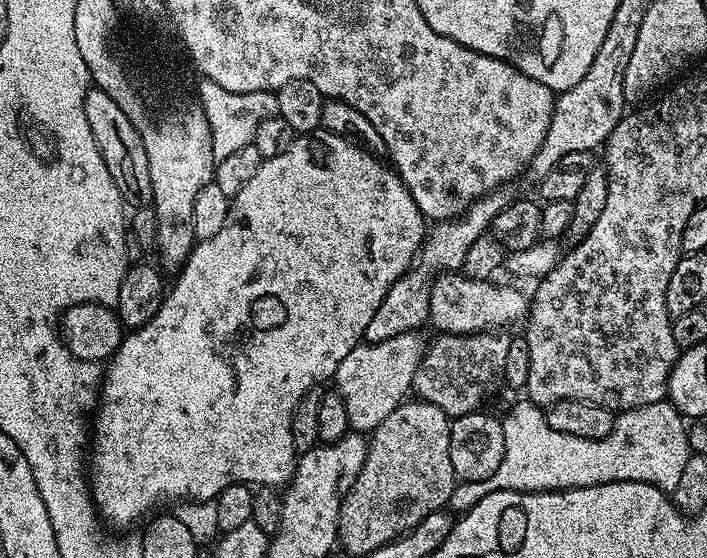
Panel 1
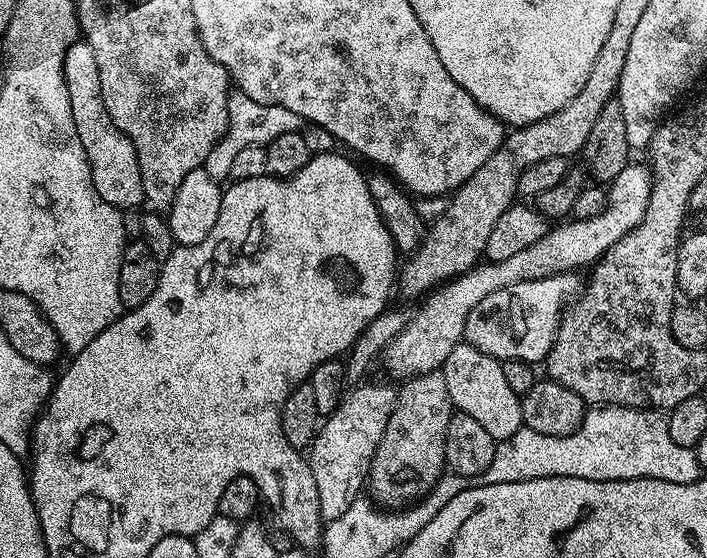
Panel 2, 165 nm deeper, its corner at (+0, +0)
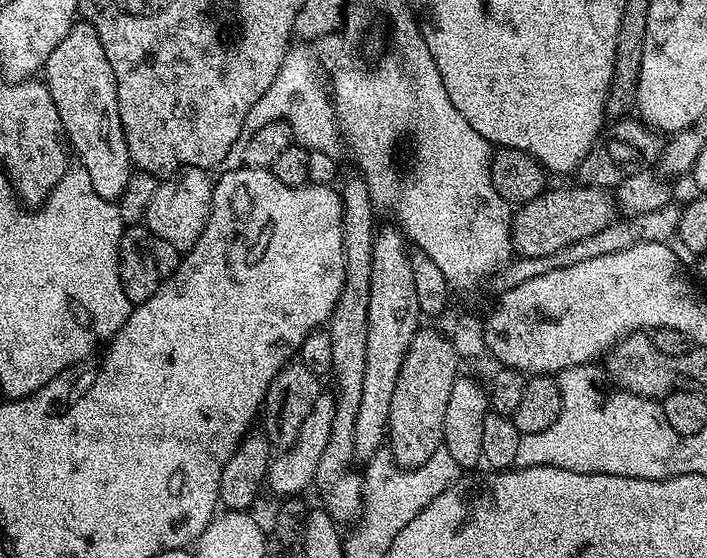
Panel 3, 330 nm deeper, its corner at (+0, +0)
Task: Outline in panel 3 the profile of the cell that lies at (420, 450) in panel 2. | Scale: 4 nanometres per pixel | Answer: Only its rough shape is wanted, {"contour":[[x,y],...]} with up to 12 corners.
{"contour":[[416,333],[398,370],[386,433],[398,466],[444,443],[458,375],[451,339]]}

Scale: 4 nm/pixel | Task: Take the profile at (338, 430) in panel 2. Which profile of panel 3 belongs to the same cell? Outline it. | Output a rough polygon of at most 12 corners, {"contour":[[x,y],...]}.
{"contour":[[372,243],[366,370],[354,450],[388,430],[398,370],[422,327],[410,244]]}

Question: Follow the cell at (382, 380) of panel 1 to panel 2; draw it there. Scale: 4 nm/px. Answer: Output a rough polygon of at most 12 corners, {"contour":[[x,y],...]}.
{"contour":[[629,162],[602,214],[428,293],[382,349],[392,376],[443,369],[468,311],[523,280],[591,266],[642,222],[649,169]]}

